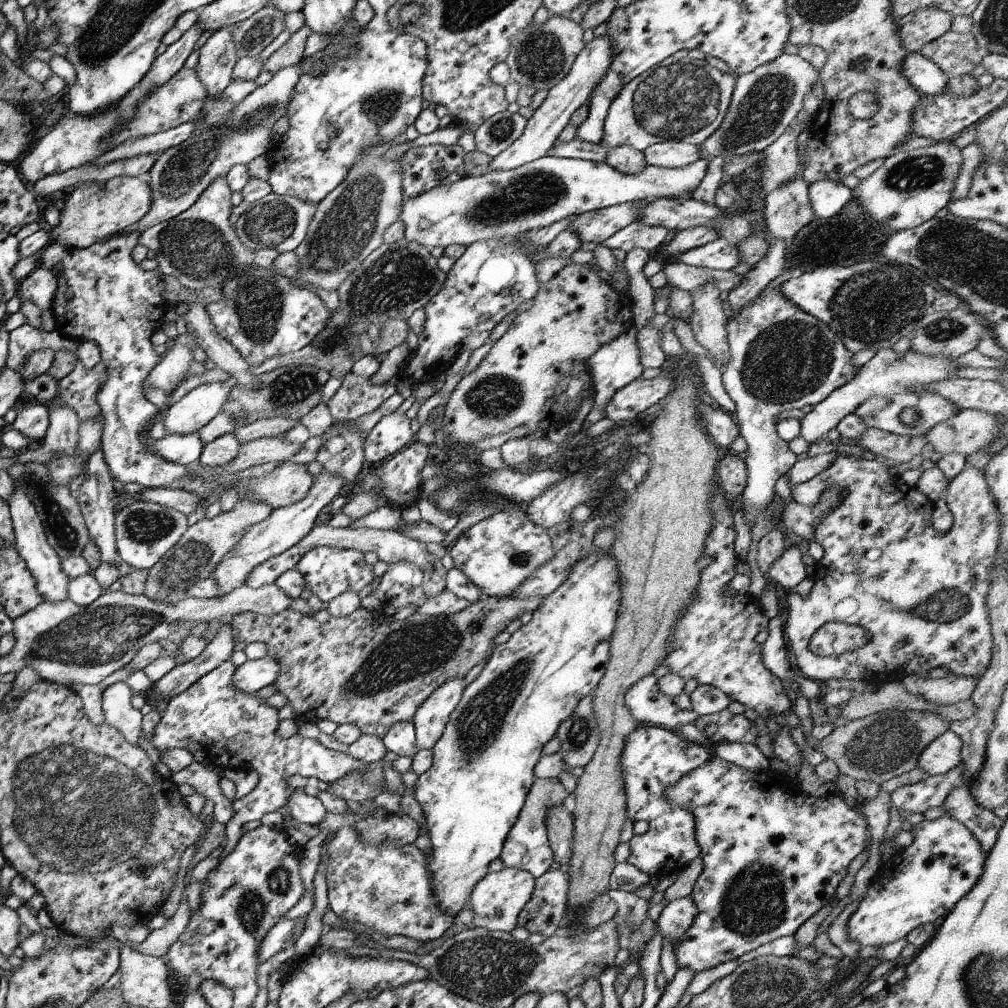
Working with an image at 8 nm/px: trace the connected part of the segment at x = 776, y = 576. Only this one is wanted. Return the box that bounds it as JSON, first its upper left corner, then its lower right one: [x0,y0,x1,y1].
[767,546,805,589]

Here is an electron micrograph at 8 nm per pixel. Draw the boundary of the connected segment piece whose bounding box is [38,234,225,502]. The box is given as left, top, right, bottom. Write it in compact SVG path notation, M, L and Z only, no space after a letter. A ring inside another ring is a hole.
M119 234L84 249L66 249L55 242L42 248L38 256L39 266L58 269L49 308L54 316L54 330L71 345L77 340L89 339L99 349L106 372L102 387L96 394L100 414L104 416L100 451L110 474L119 482L136 482L144 488L183 489L204 502L215 492L223 494L225 486L217 481L192 477L187 466L167 462L148 450L148 431L159 418L160 411L144 397L142 386L161 357L153 351L149 338L161 328L169 302L161 298L162 274L144 271L132 262L132 246L131 234Z

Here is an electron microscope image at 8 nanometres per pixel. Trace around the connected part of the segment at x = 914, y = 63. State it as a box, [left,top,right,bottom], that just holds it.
[900,53,949,95]

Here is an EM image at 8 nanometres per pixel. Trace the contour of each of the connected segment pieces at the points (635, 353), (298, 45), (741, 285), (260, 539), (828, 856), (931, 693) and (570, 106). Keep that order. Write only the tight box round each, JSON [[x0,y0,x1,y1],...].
[[583,326,646,428],[260,24,310,73],[725,230,784,317],[210,471,346,595],[664,754,870,974],[901,673,982,705],[485,36,615,173]]

